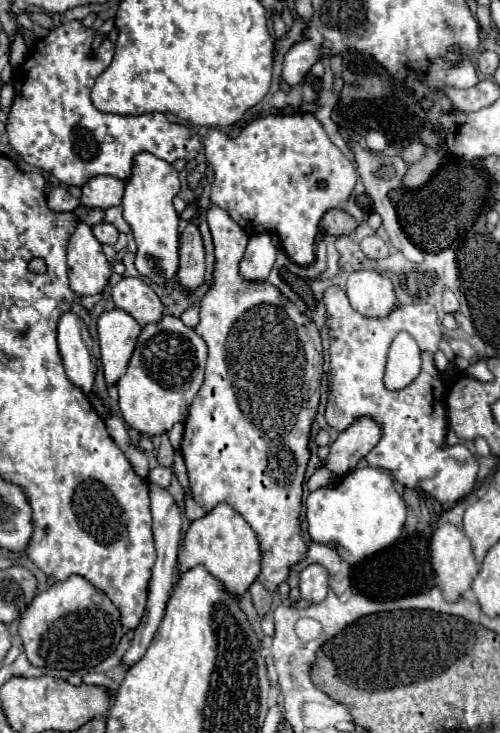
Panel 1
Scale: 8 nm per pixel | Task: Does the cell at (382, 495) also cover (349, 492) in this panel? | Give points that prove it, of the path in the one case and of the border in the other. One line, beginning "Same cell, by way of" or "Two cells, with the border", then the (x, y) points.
Same cell, by way of (366, 493)

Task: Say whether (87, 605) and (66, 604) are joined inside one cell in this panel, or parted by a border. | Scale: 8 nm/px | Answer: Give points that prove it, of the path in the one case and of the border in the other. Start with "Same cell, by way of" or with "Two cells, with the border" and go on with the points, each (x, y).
Same cell, by way of (77, 601)

